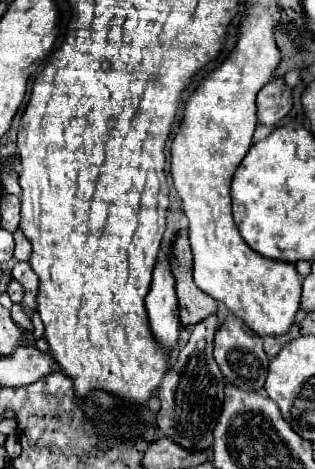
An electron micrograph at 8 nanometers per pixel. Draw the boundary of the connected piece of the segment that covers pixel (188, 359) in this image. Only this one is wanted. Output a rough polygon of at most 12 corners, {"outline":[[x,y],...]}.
{"outline":[[215,314],[193,326],[157,390],[159,430],[189,452],[213,444],[225,380]]}

